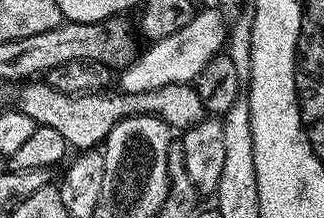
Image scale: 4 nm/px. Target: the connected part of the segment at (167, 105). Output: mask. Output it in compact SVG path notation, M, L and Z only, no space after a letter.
M31 80L20 85L19 105L17 110L20 115L31 119L36 126L54 128L60 136L65 136L68 147L76 151L94 150L107 141L109 132L117 123L134 114L148 114L159 118L172 131L182 132L203 121L205 109L203 99L196 87L188 84L169 84L168 87L156 88L149 92L136 94L107 94L111 92L84 92L81 94L66 94L53 89L43 80Z

